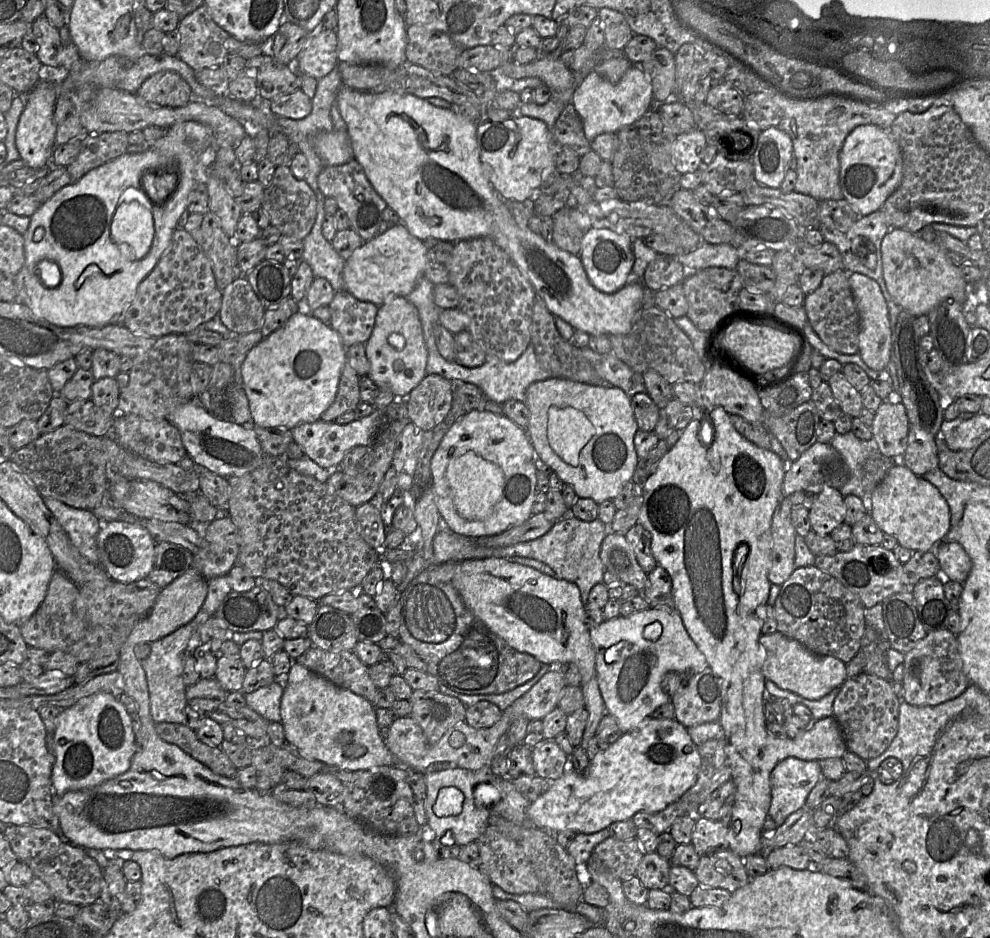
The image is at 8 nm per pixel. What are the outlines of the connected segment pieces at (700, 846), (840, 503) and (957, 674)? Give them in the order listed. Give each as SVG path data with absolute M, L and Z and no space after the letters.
M697 817L692 831L691 844L699 856L728 849L728 825L719 820Z
M825 489L815 497L809 509L811 530L819 535L830 535L845 521L846 506L839 489Z
M948 629L930 631L904 657L901 681L904 701L914 706L934 706L961 695L970 682L963 672L957 636Z

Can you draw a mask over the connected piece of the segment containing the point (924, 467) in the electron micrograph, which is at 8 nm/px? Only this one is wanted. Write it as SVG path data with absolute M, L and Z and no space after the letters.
M910 425L903 465L921 477L928 471L938 468L935 437Z

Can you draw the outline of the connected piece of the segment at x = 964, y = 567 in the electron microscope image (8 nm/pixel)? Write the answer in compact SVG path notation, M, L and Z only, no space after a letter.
M956 541L942 542L935 547L940 569L955 582L964 583L972 569L972 561Z

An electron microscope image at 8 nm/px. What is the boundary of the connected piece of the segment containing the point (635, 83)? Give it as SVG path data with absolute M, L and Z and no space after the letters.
M632 66L617 83L611 83L592 71L575 89L571 104L580 116L585 136L592 142L602 133L616 133L632 124L652 108L653 92L649 78L640 68Z

